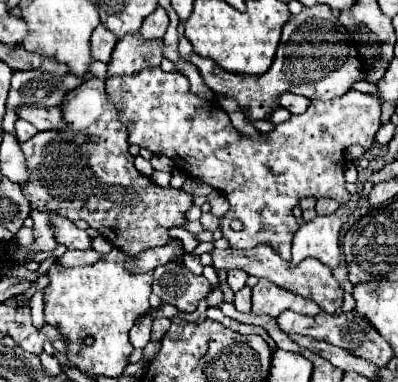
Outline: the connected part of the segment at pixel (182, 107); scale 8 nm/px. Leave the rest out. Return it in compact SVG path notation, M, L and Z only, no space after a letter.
M156 66L132 76L112 76L106 80L106 92L112 102L122 106L120 120L128 128L130 144L172 158L178 170L210 184L228 198L230 212L226 218L238 218L244 224L240 232L222 230L232 248L248 250L270 244L286 262L290 262L292 238L298 230L292 208L304 196L334 198L340 204L350 202L344 178L344 148L358 144L370 150L382 114L380 96L348 90L330 102L312 100L304 114L278 124L261 139L250 140L236 132L220 106L194 96L180 72L164 72Z

